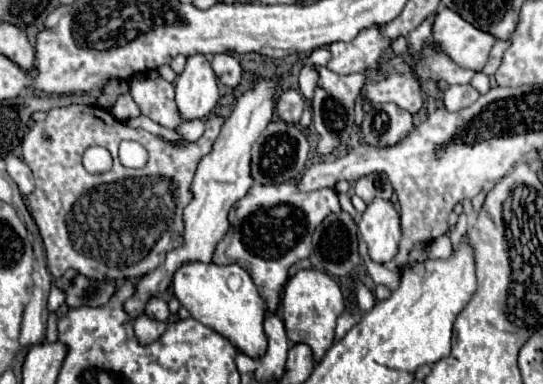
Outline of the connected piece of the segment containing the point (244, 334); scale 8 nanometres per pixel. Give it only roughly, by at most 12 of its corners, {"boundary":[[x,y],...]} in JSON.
{"boundary":[[185,264],[173,292],[251,358],[267,306],[241,266]]}

